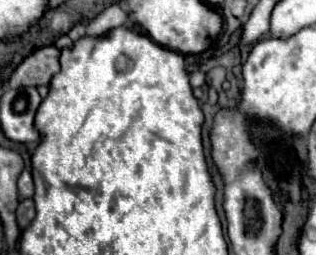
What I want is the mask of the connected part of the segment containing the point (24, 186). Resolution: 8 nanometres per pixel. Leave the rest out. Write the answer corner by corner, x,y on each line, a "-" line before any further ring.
24,171
18,179
18,191
22,197
32,197
34,195
34,183
32,183
32,175
30,171

